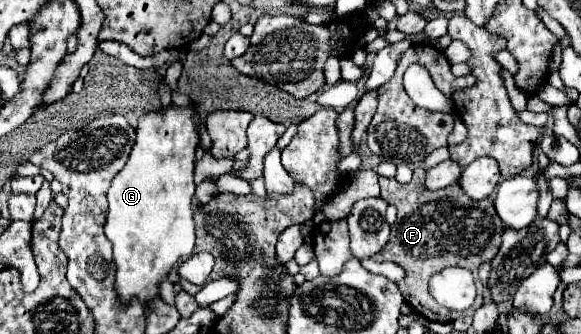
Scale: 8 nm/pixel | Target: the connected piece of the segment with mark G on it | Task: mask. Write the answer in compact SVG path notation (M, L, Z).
M170 104L168 108L160 110L160 112L148 112L144 114L140 120L138 120L138 128L136 128L136 142L132 146L132 152L126 160L126 168L120 170L114 180L112 180L112 186L108 190L108 202L110 202L110 212L108 212L108 220L106 220L106 226L104 226L104 232L106 232L106 238L112 242L114 246L114 262L116 262L116 292L118 296L128 302L132 296L140 298L144 302L144 306L150 304L152 298L158 296L158 284L168 276L170 268L180 260L180 258L188 258L192 254L192 248L194 248L194 220L192 220L192 196L194 196L194 162L196 162L196 148L200 144L200 136L198 136L198 126L194 122L194 104L188 104L188 106L176 106L176 104Z

